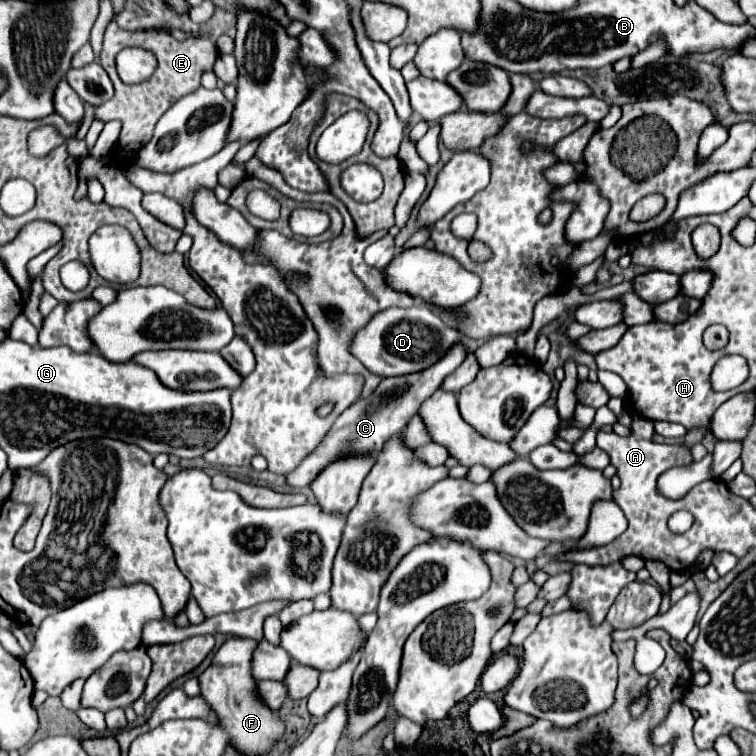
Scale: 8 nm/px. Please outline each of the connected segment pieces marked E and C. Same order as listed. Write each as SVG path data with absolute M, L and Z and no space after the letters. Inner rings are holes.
M113 21L107 25L99 63L109 73L115 94L110 103L103 103L101 107L97 107L95 117L103 119L103 121L119 119L123 123L123 129L121 129L121 135L119 135L119 149L123 149L123 153L119 157L121 161L125 161L125 163L133 161L137 151L145 143L149 143L159 117L177 99L181 99L181 97L193 93L195 89L199 89L199 79L201 79L203 71L213 69L215 59L217 59L217 45L213 41L207 43L207 39L187 39L187 41L179 43L167 31L135 31L135 33L131 33L131 31L119 29L117 23L113 23ZM125 47L143 47L143 49L153 51L153 55L157 57L157 69L147 81L127 85L119 78L116 71L115 57Z
M459 343L453 349L449 349L449 353L437 361L433 367L421 371L421 373L411 373L411 375L401 375L401 377L387 377L381 381L381 385L375 389L375 393L367 399L361 399L357 403L353 403L349 409L345 409L339 419L333 423L331 431L325 435L325 439L321 441L321 445L303 459L303 463L291 471L287 475L287 481L291 487L307 487L315 475L327 467L331 461L335 461L339 455L343 453L379 453L381 447L385 445L385 441L397 433L401 433L407 425L407 421L417 413L419 405L441 387L441 381L445 381L445 377L449 373L453 373L465 359L467 349Z

